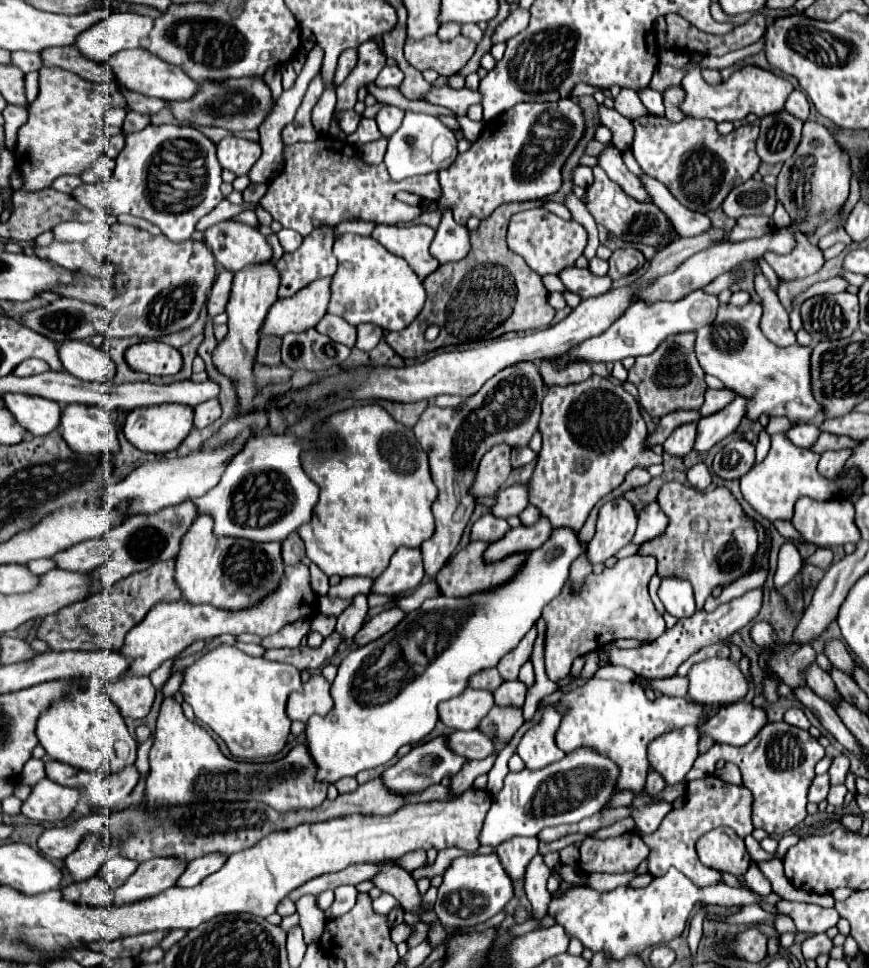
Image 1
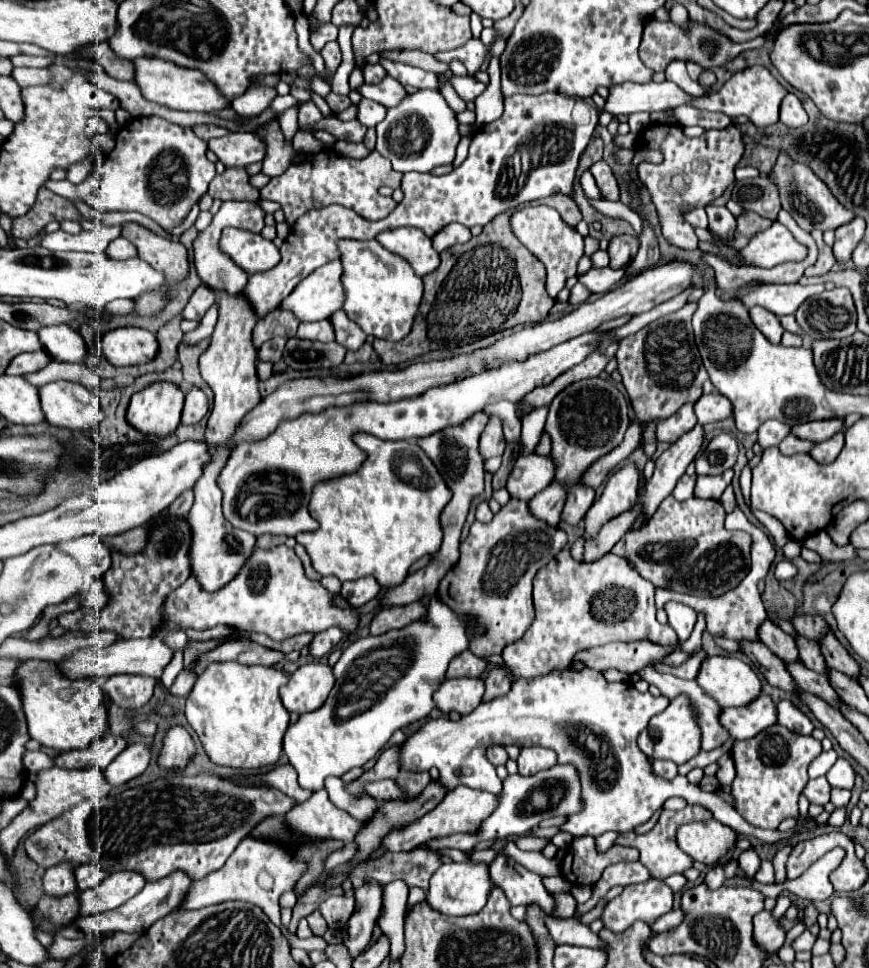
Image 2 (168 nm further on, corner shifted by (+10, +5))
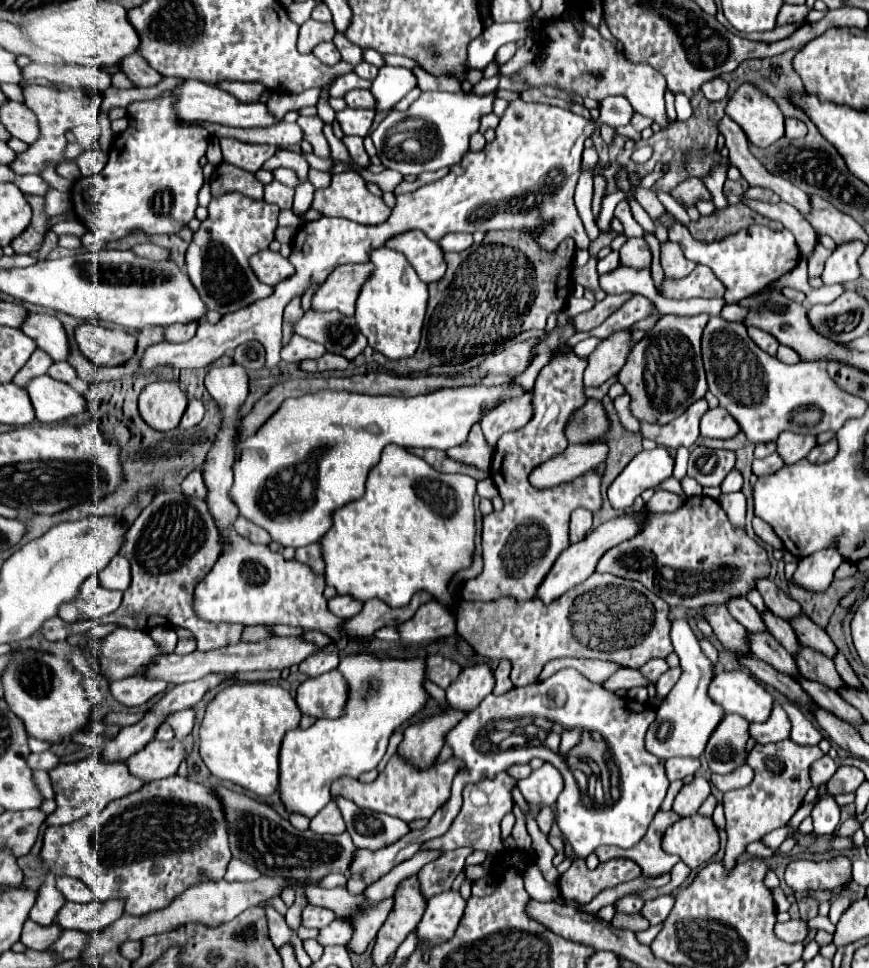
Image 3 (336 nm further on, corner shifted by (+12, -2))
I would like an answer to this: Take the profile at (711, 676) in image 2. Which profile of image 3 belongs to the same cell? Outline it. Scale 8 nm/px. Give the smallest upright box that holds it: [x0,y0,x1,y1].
[710,672,774,722]

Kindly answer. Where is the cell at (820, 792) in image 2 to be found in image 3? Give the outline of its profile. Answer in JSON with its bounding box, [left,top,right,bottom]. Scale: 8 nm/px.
[812,796,840,836]

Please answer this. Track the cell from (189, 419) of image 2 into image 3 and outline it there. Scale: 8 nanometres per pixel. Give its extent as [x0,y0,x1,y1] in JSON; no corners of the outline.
[178,400,204,430]

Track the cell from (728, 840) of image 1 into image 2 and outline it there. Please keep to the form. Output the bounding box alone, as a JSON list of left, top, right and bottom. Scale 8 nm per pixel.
[676,819,736,865]

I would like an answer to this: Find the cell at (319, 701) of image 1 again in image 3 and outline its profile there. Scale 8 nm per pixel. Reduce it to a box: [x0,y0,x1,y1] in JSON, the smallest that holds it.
[296,670,348,718]

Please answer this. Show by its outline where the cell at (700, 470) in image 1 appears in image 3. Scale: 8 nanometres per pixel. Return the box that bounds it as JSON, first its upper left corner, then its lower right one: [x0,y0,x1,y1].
[644,490,684,514]

